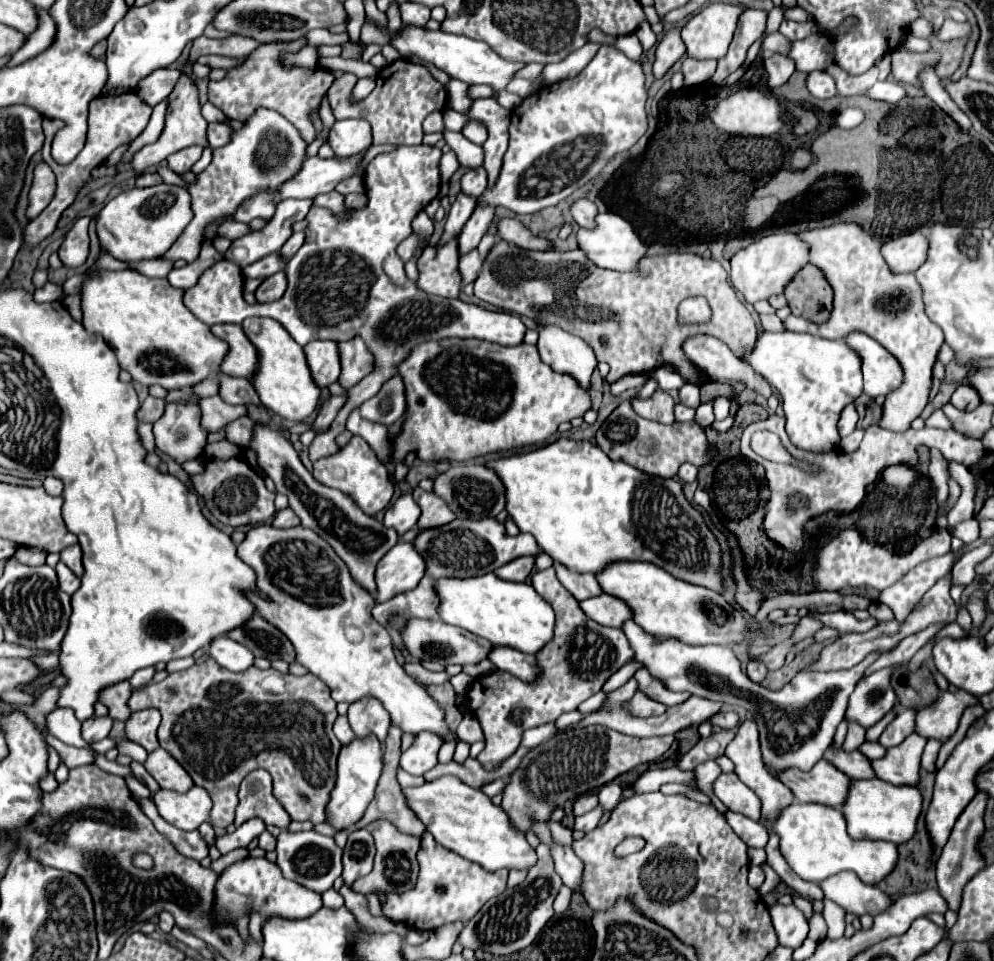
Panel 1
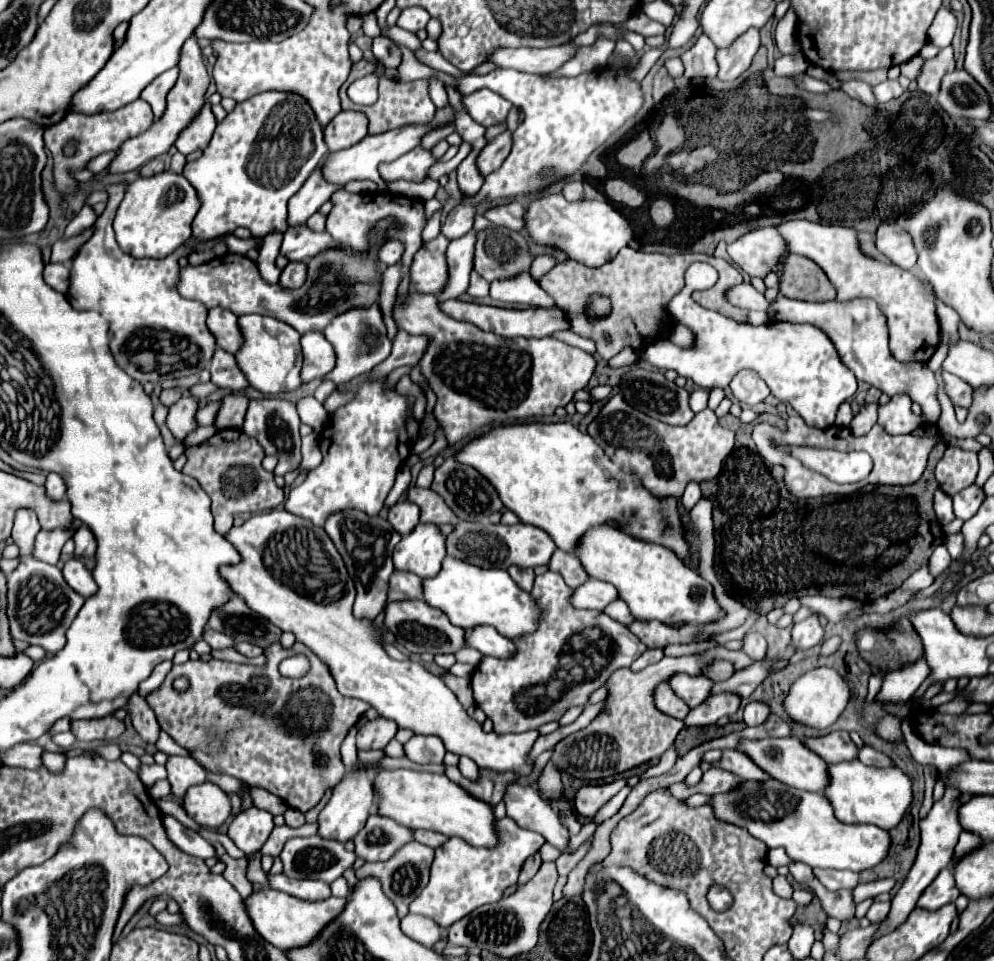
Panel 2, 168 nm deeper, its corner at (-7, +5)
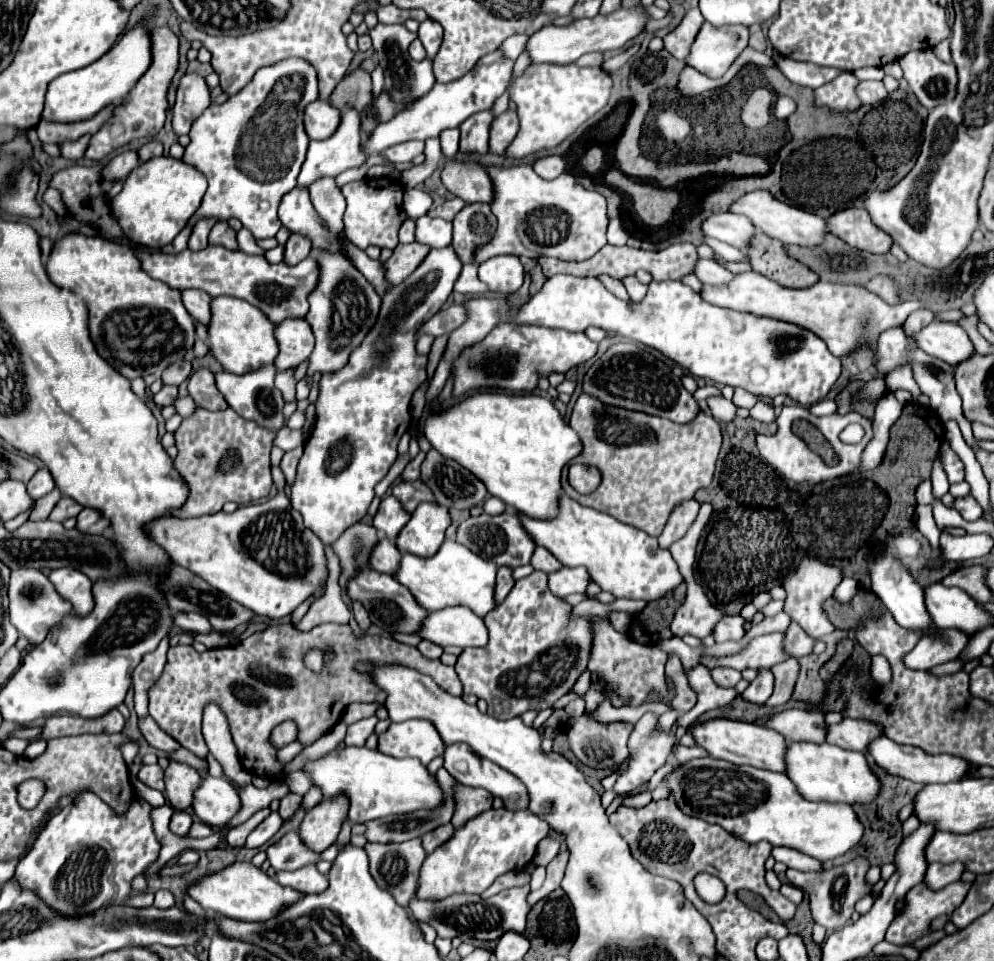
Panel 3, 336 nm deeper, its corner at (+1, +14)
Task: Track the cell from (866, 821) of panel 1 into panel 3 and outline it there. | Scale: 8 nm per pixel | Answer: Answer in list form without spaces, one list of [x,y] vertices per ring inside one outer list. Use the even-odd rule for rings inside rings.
[[[790,742],[786,748],[786,776],[794,782],[800,796],[806,800],[830,800],[830,802],[872,802],[880,790],[880,780],[872,774],[866,756],[862,752],[844,750],[840,746],[822,742]]]

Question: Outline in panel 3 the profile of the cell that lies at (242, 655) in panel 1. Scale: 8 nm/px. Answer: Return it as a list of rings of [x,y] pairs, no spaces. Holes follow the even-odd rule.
[[[178,612],[174,614],[174,624],[186,632],[192,634],[208,634],[212,632],[210,622],[206,620],[206,616],[196,614],[196,612]]]

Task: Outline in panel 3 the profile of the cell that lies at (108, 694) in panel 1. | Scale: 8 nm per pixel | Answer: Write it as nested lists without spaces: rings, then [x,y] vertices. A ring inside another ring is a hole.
[[[150,716],[146,720],[140,720],[138,726],[140,726],[140,730],[142,730],[142,734],[144,734],[144,738],[148,740],[150,746],[164,750],[164,752],[174,752],[174,750],[180,748],[180,744],[174,738],[170,738],[166,732],[162,732]]]

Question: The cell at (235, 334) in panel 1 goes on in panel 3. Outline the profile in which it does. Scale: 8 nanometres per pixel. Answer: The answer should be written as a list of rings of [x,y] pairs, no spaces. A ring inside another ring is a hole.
[[[182,290],[180,292],[182,296],[182,304],[186,306],[188,314],[202,322],[202,324],[208,324],[210,322],[210,296],[202,290]]]

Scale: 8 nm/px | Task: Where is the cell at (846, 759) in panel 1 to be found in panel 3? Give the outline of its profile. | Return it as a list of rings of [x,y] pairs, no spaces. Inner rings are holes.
[[[784,710],[780,714],[770,716],[764,722],[766,728],[776,730],[788,742],[794,740],[810,740],[810,742],[824,742],[824,714],[822,712],[808,712],[808,710]]]

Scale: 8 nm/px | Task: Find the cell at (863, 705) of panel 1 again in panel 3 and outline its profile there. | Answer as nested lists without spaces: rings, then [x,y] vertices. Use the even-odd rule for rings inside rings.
[[[938,628],[934,634],[924,636],[916,648],[904,656],[904,664],[914,670],[928,670],[954,660],[966,644],[966,632],[956,628]]]

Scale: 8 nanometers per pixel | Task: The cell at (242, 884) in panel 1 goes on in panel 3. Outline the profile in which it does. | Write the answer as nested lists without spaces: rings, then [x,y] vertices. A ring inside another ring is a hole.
[[[314,864],[298,868],[294,872],[278,872],[276,880],[282,886],[290,886],[302,894],[318,894],[326,890],[326,876],[322,876]]]

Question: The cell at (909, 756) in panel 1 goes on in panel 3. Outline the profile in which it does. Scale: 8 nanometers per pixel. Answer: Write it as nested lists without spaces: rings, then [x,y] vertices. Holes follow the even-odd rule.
[[[844,718],[838,724],[826,724],[826,742],[846,750],[864,752],[870,744],[870,722]]]

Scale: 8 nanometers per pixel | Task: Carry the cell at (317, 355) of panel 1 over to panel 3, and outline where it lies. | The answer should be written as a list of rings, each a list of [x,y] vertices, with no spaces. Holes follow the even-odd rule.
[[[286,318],[276,324],[274,338],[278,340],[278,356],[274,366],[278,370],[296,368],[314,350],[314,336],[304,318]]]

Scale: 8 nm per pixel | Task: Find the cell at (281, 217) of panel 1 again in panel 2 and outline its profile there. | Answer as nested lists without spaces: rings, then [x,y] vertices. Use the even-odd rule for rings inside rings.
[[[316,169],[308,179],[302,189],[290,197],[288,205],[288,227],[298,227],[308,221],[310,215],[314,215],[322,203],[330,199],[330,193],[334,189],[340,189],[340,185],[330,185],[322,181],[320,169]]]

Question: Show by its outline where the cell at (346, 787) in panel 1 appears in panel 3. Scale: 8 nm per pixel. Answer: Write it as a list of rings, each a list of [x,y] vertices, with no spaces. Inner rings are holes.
[[[344,796],[340,800],[324,800],[306,812],[300,824],[300,838],[312,852],[322,854],[338,838],[340,826],[348,816],[348,804]]]

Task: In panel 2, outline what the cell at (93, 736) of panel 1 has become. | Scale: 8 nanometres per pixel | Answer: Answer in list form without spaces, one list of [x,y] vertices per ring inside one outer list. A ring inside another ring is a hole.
[[[108,715],[102,719],[82,719],[72,721],[72,733],[78,741],[112,741],[122,735],[124,723]]]

